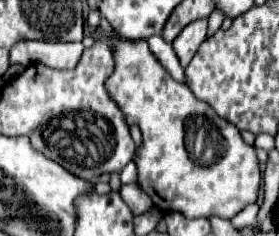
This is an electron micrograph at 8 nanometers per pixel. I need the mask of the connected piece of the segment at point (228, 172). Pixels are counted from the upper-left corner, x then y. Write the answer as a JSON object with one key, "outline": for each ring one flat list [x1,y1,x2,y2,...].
{"outline":[[104,17,100,27,106,33,106,37,114,43,114,59,116,59,116,69,112,77,106,81,106,89,110,97,120,105,120,109,124,109,126,121,136,123,142,129,142,145,136,149,134,163,138,169,138,185,144,193,152,197,154,205,160,211,178,211,188,219,196,217,232,219,246,205,256,203,262,173,258,167,254,147,242,141,240,131,232,123,218,117,208,103,196,99,186,85,174,81,170,73,152,55,146,41,114,39,112,27]]}

